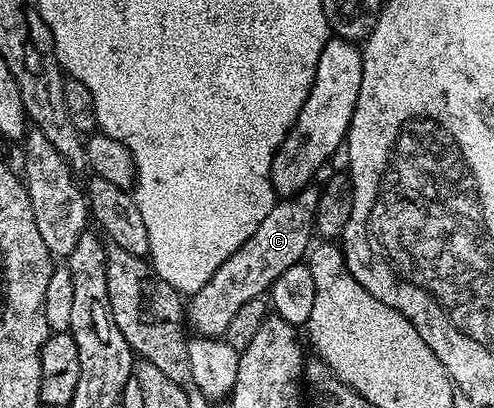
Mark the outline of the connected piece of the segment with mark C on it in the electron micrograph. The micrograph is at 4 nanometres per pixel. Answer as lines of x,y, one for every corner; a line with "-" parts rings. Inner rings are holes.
311,186
300,190
292,198
282,198
275,202
268,216
264,218
264,222
260,222
260,226
256,226
256,234
252,234
252,238
248,238
248,242
244,242
244,246
236,249
222,263
220,270
216,270
216,274
212,274
212,278
208,278
208,282
204,282
204,286
200,286
200,290
192,293
185,305
184,316
189,323
190,320
194,323
195,333
201,334
203,337
225,337
226,327
232,322
232,318
236,318
236,313
240,311
240,306
244,306
244,302
252,302
265,297
284,270
303,263
304,257
312,247
310,236
315,235
314,212
317,210
319,193
317,187

